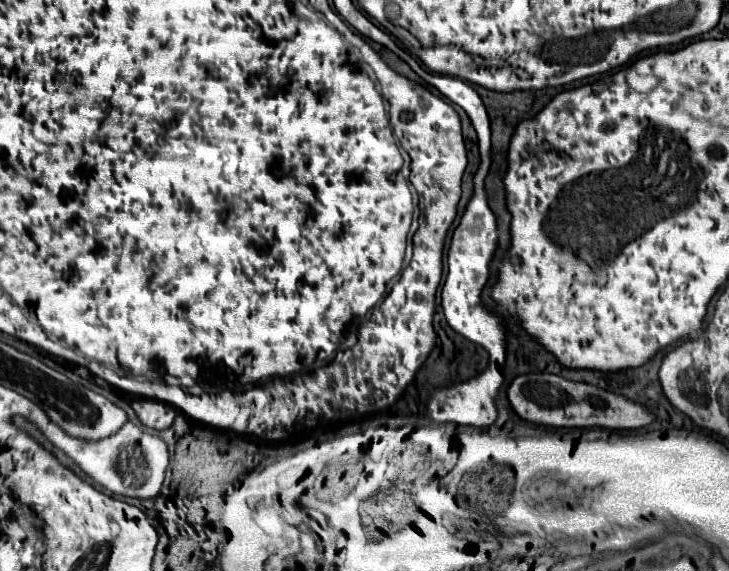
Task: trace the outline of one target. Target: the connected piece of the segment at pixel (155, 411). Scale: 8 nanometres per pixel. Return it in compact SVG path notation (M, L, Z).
M140 398L140 400L132 402L132 408L134 408L138 420L144 426L154 428L154 430L170 428L172 422L174 422L174 416L176 416L176 410L172 406L168 406L164 402L158 402L158 400Z

